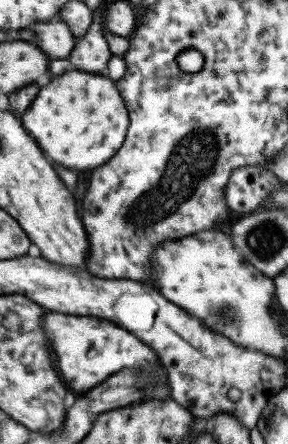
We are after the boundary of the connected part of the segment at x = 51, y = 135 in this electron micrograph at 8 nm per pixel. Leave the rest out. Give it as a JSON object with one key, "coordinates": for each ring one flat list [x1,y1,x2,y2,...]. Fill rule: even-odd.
{"coordinates":[[69,71,63,77,57,77,51,85,41,89,37,99,31,105,31,111,23,117,25,127,33,137,37,139,37,145,59,165,67,169,95,169,105,165,111,157,117,155,117,151,124,147,123,141,128,139,129,126,132,119,124,96,117,85,117,81,93,75,85,71]]}

